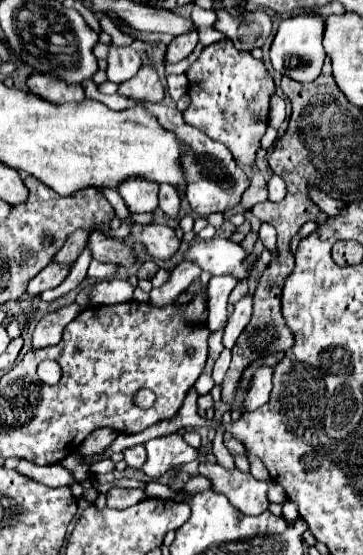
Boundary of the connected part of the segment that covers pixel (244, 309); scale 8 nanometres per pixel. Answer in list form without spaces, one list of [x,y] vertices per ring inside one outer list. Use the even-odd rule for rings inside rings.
[[[245,295],[241,301],[235,303],[235,311],[229,315],[227,327],[223,331],[223,345],[225,345],[225,349],[233,349],[237,337],[241,335],[241,331],[245,329],[245,325],[251,319],[251,309],[253,309],[253,299],[249,295]]]

